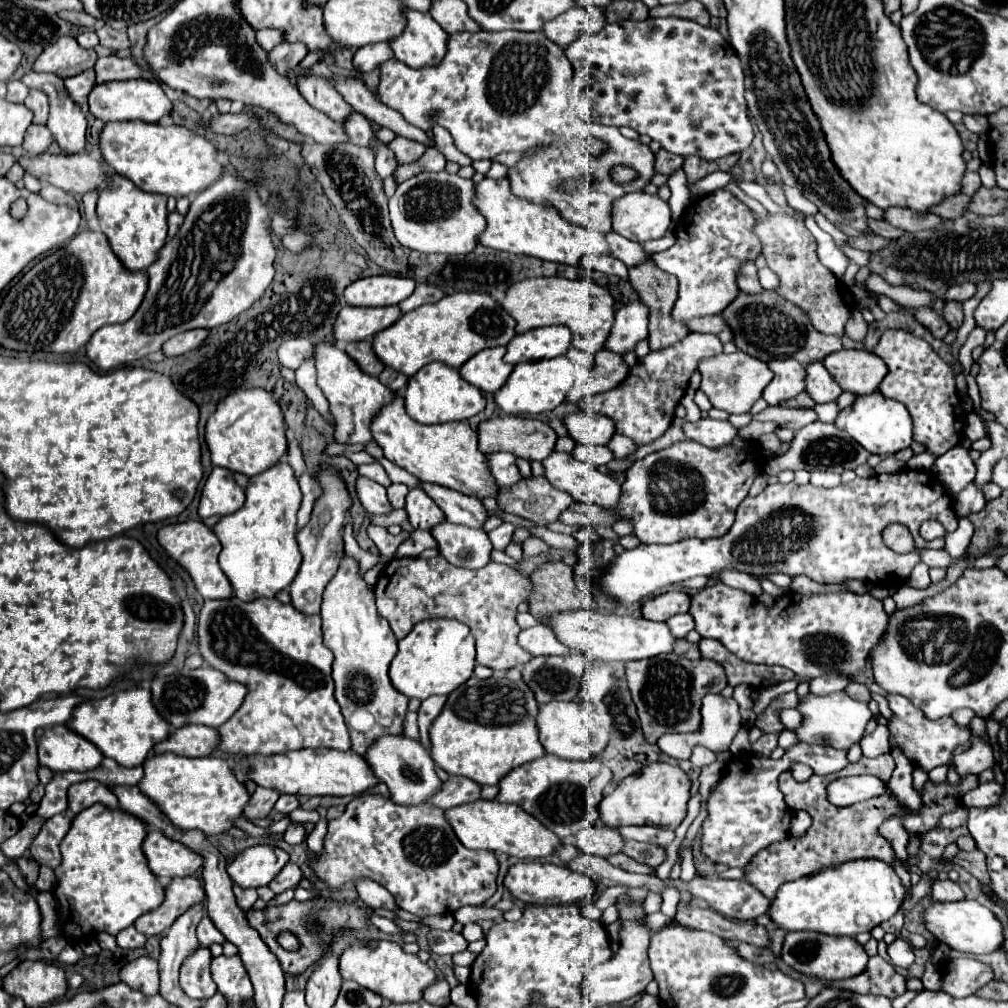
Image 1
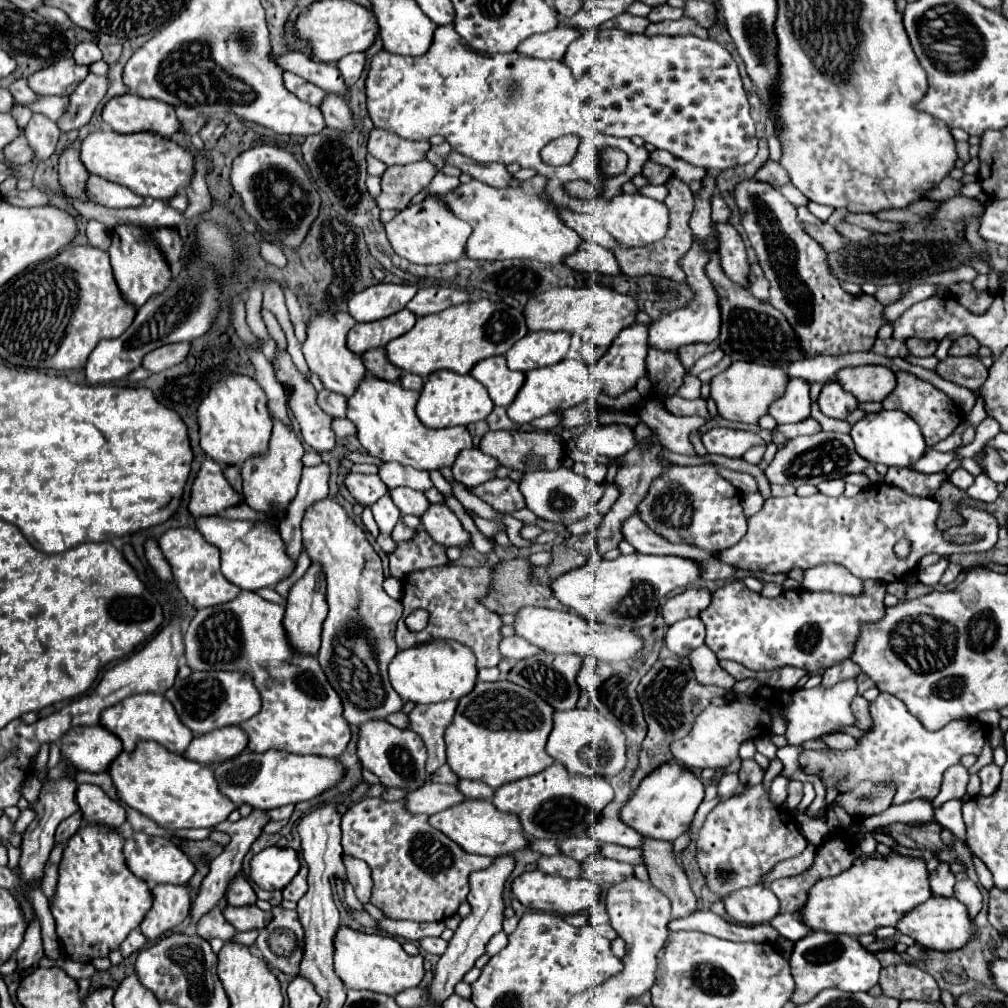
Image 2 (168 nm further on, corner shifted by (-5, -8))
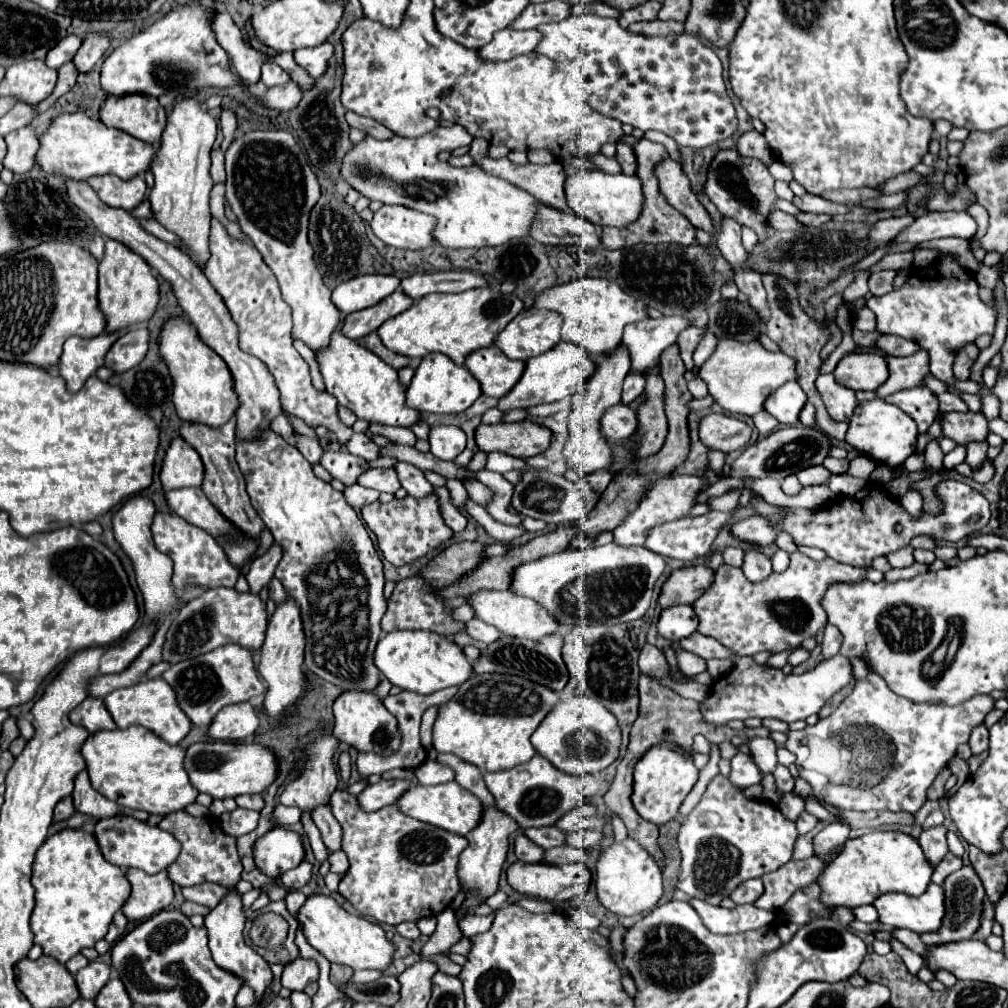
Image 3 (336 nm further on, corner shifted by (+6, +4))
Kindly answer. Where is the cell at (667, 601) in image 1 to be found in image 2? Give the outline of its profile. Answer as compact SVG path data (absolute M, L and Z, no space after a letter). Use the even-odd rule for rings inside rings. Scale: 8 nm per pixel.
M688 588L682 594L670 598L662 606L662 616L668 626L682 620L682 618L698 616L704 608L708 608L710 598L712 598L712 594L706 588Z

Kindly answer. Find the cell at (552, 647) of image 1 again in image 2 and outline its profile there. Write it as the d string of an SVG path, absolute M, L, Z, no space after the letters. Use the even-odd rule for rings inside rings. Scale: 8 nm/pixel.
M508 636L500 640L500 654L504 658L512 658L512 660L522 660L524 656L534 656L540 652L540 648L532 646L530 642L526 642L524 638L518 636Z

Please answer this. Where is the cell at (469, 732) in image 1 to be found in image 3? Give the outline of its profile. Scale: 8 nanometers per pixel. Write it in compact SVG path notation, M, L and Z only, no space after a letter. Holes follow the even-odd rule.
M473 674L457 694L439 708L433 726L433 748L439 754L455 754L481 772L507 770L535 756L531 732L559 700L557 692L511 674Z

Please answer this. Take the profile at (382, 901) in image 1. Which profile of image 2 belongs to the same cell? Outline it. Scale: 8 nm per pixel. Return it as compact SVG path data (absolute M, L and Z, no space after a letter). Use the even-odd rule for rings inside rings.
M342 856L342 862L346 866L346 878L354 886L354 892L360 902L370 902L370 888L372 888L372 878L370 878L370 868L358 858L352 856Z

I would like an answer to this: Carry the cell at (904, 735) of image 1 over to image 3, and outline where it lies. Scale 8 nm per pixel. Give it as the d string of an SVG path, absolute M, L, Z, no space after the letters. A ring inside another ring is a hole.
M873 672L865 680L857 680L853 692L839 704L839 708L827 716L821 718L815 726L807 726L799 732L789 732L785 748L797 756L795 764L801 772L801 778L805 778L813 794L819 800L825 800L833 806L839 806L843 810L891 810L891 812L911 812L915 814L927 800L927 788L935 780L937 772L947 766L949 758L955 756L955 750L959 744L967 742L971 736L971 730L979 726L987 712L993 710L993 700L989 696L973 696L957 706L939 706L939 704L915 704L903 696L897 696L889 690L885 680ZM835 750L843 752L843 762L839 762L839 776L843 774L843 782L835 784ZM807 758L819 760L823 758L825 764L813 764L805 766Z

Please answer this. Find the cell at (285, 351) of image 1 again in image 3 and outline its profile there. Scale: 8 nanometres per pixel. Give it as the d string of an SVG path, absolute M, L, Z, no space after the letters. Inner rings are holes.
M143 200L133 212L131 212L137 220L155 220L155 212L151 210L151 202Z

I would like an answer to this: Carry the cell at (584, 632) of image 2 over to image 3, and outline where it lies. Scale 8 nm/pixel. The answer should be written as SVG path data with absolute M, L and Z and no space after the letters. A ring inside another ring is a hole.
M495 590L477 592L477 594L471 596L471 604L475 608L475 616L477 618L481 618L483 622L499 628L503 634L509 634L509 636L529 638L529 640L541 640L541 638L545 638L549 634L561 632L561 628L563 628L541 604L537 604L531 598L519 596L513 590L503 590L503 592L495 592Z

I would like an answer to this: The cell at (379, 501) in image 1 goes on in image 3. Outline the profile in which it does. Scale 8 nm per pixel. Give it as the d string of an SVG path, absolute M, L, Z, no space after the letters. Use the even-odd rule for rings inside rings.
M347 450L337 452L323 452L321 466L337 480L341 480L345 486L357 484L357 478L367 472L371 466L367 460L361 460L359 456L349 454Z

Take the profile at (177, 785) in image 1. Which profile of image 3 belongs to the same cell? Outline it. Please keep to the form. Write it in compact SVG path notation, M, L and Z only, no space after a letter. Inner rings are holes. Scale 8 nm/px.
M143 726L101 730L85 740L81 754L85 758L93 788L119 806L167 816L171 812L185 810L199 796L183 766L185 750L181 746L165 744L165 740Z

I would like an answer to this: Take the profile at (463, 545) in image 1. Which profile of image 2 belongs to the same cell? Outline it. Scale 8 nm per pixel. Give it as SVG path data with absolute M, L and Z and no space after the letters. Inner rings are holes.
M430 504L428 512L420 516L424 530L444 546L462 546L466 548L470 542L470 534L462 528L456 514L444 504Z

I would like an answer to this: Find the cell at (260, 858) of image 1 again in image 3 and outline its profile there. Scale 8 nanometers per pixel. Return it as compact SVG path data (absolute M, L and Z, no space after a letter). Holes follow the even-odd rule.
M275 826L265 836L257 838L253 844L253 858L257 868L269 876L277 878L283 872L295 868L303 860L303 844L301 836L293 830Z

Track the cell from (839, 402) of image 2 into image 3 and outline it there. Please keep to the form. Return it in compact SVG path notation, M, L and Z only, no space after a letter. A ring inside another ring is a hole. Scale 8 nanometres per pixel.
M821 374L815 382L825 408L829 412L829 416L833 420L843 420L849 422L849 418L853 416L853 410L857 406L857 398L855 398L855 390L849 390L841 384L835 382L833 374Z

